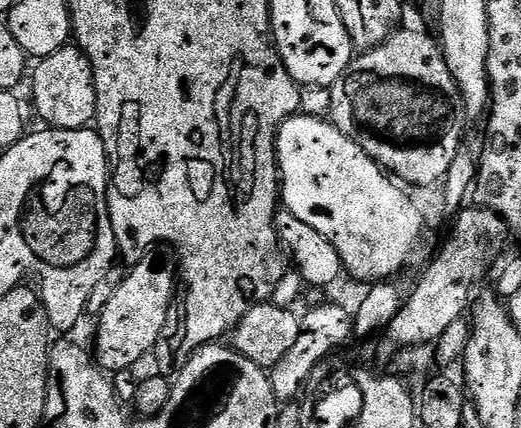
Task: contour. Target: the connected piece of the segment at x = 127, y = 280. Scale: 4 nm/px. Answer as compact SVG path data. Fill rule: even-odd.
M142 262L131 268L134 269L123 275L120 286L116 286L116 294L112 294L108 306L104 306L96 318L98 333L94 336L92 352L98 367L110 374L134 368L145 356L153 353L176 296L175 273L173 276L166 268L145 268Z

